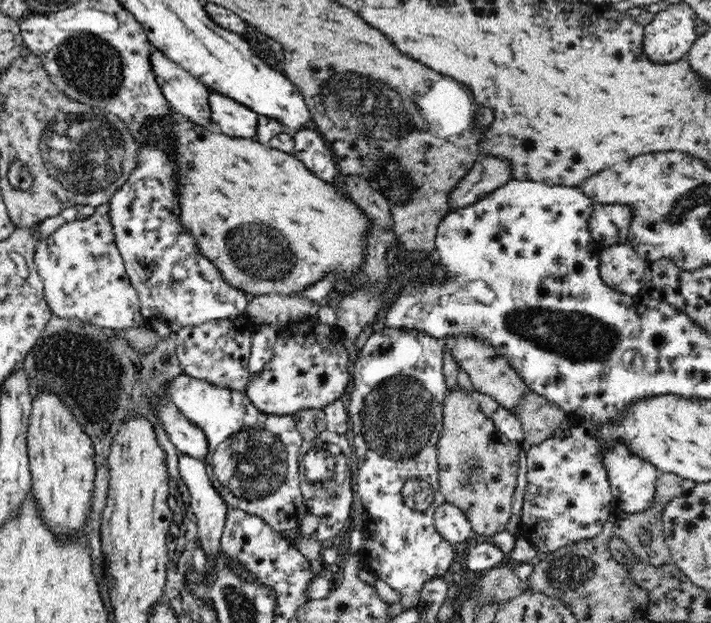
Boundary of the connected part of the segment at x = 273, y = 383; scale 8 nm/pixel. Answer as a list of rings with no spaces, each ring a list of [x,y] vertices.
[[[317,319],[295,320],[280,328],[274,355],[254,379],[250,376],[244,393],[265,414],[296,415],[300,410],[324,410],[339,401],[350,382],[350,356],[339,326],[323,325]]]

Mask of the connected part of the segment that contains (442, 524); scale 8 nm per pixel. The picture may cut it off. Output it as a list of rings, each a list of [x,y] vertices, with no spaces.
[[[447,502],[435,508],[434,526],[443,539],[454,546],[466,542],[468,536],[472,534],[472,527],[466,515]]]

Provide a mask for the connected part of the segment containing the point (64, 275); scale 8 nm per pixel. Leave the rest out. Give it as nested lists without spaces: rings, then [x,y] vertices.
[[[109,203],[94,206],[93,214],[85,219],[65,222],[36,246],[34,262],[44,283],[44,294],[53,314],[60,318],[75,319],[107,329],[123,331],[142,327],[142,316],[136,289],[125,271],[125,264],[115,243],[114,223],[111,221]]]

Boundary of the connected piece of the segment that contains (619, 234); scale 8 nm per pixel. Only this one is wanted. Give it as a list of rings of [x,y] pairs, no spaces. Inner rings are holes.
[[[594,203],[588,222],[594,244],[602,250],[623,242],[631,225],[632,212],[628,205]]]

